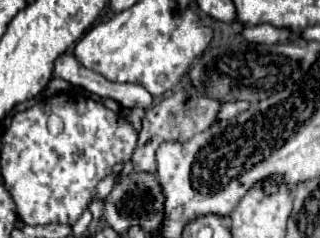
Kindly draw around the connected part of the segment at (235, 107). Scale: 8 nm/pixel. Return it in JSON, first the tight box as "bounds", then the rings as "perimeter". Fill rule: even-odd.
{"bounds":[218,101,248,121],"perimeter":[[[246,101],[226,103],[226,105],[222,105],[222,107],[220,107],[220,111],[218,111],[218,121],[226,121],[226,119],[230,119],[230,117],[236,117],[236,115],[238,115],[238,113],[242,113],[246,107],[248,107],[248,103],[246,103]]]}

